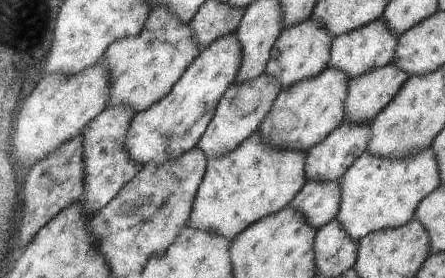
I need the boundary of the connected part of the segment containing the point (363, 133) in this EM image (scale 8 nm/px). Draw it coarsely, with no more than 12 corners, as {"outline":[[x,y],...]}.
{"outline":[[343,122],[307,151],[306,177],[338,183],[367,149],[369,123]]}

